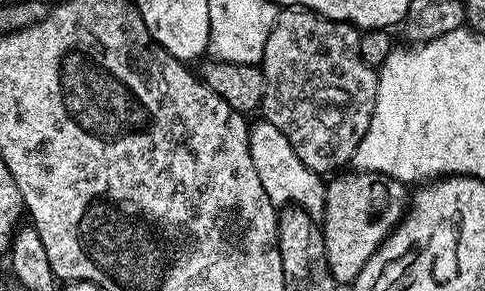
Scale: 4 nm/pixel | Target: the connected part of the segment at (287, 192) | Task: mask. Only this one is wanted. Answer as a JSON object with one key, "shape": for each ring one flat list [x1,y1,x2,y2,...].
{"shape":[[258,120,258,124,250,127,249,145,251,162,255,162,255,171,259,173,259,182,263,182,263,190,267,190,267,198,271,198,271,202,278,206,302,208,311,217,324,217,326,181,299,162,299,154,291,150,291,142,287,142,287,138,283,138,281,131,275,130,269,120]]}

